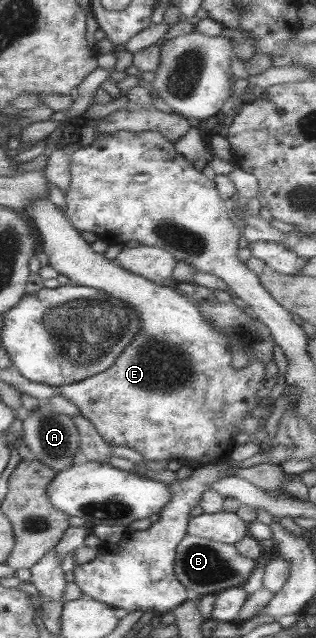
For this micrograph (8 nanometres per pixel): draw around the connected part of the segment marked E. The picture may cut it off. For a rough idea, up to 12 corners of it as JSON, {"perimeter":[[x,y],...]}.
{"perimeter":[[22,215],[47,265],[130,306],[114,364],[55,387],[110,446],[228,458],[265,366],[181,292]]}

